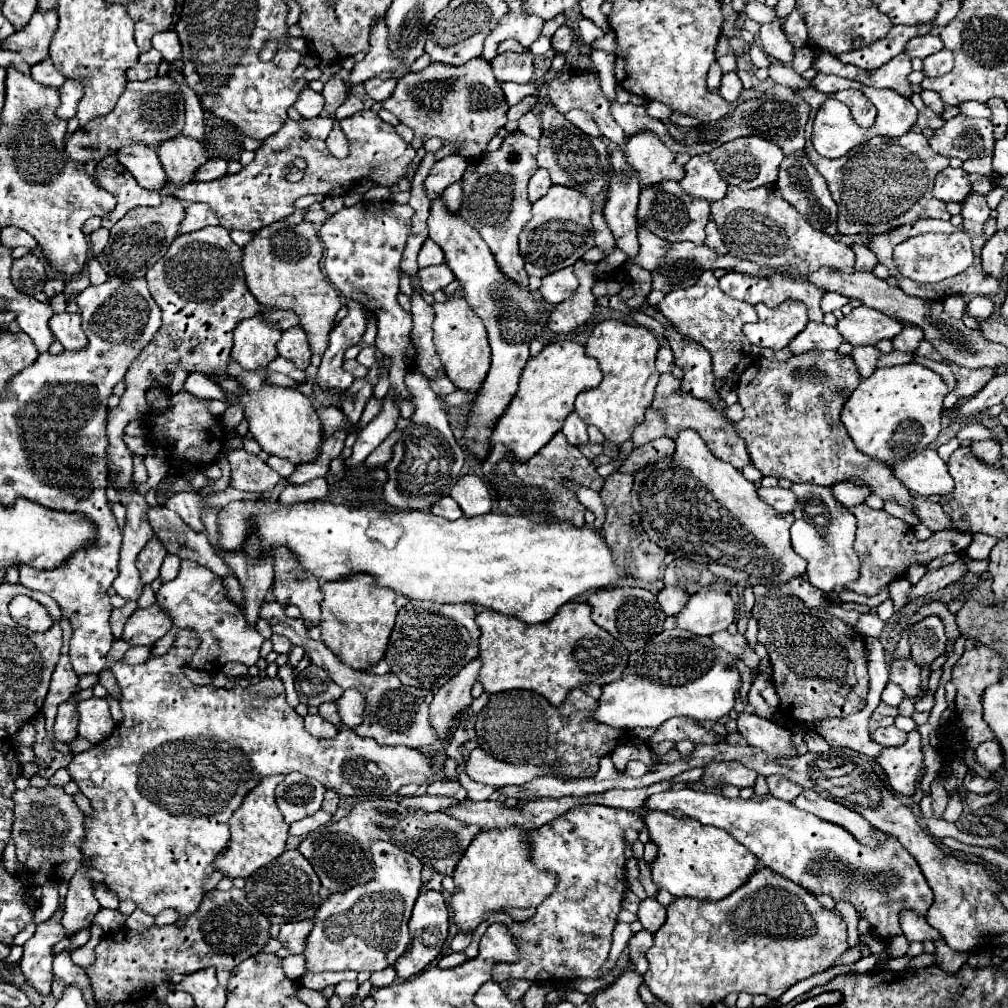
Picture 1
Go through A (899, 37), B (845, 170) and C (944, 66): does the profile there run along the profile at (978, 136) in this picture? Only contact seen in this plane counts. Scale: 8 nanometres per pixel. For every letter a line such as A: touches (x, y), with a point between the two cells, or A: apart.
A: apart
B: touches (935, 151)
C: apart

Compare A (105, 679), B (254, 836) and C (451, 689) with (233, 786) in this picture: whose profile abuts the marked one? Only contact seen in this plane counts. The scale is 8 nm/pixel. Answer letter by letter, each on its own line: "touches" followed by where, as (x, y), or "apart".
A: touches (115, 682)
B: touches (237, 808)
C: touches (424, 754)

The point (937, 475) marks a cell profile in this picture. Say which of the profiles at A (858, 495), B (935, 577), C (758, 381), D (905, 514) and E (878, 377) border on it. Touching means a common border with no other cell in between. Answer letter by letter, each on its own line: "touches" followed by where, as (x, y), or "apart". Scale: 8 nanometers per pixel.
A: apart
B: apart
C: touches (900, 481)
D: apart
E: touches (909, 455)

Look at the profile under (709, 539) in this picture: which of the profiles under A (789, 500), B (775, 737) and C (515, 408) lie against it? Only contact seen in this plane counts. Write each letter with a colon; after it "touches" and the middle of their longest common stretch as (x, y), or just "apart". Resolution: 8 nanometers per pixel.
A: touches (770, 505)
B: apart
C: apart

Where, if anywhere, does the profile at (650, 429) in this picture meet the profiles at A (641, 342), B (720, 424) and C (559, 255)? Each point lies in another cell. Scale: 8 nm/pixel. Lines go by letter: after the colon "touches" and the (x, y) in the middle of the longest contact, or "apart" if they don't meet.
A: touches (640, 422)
B: touches (664, 417)
C: apart

